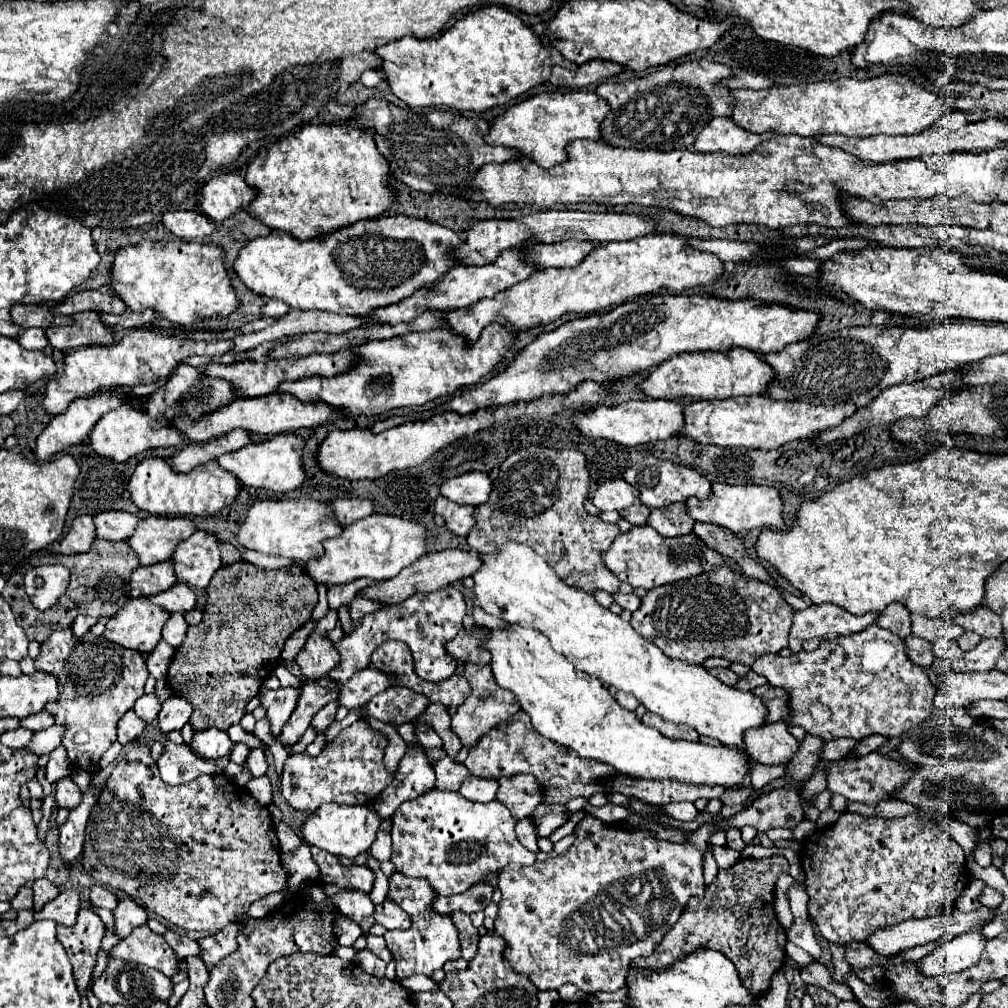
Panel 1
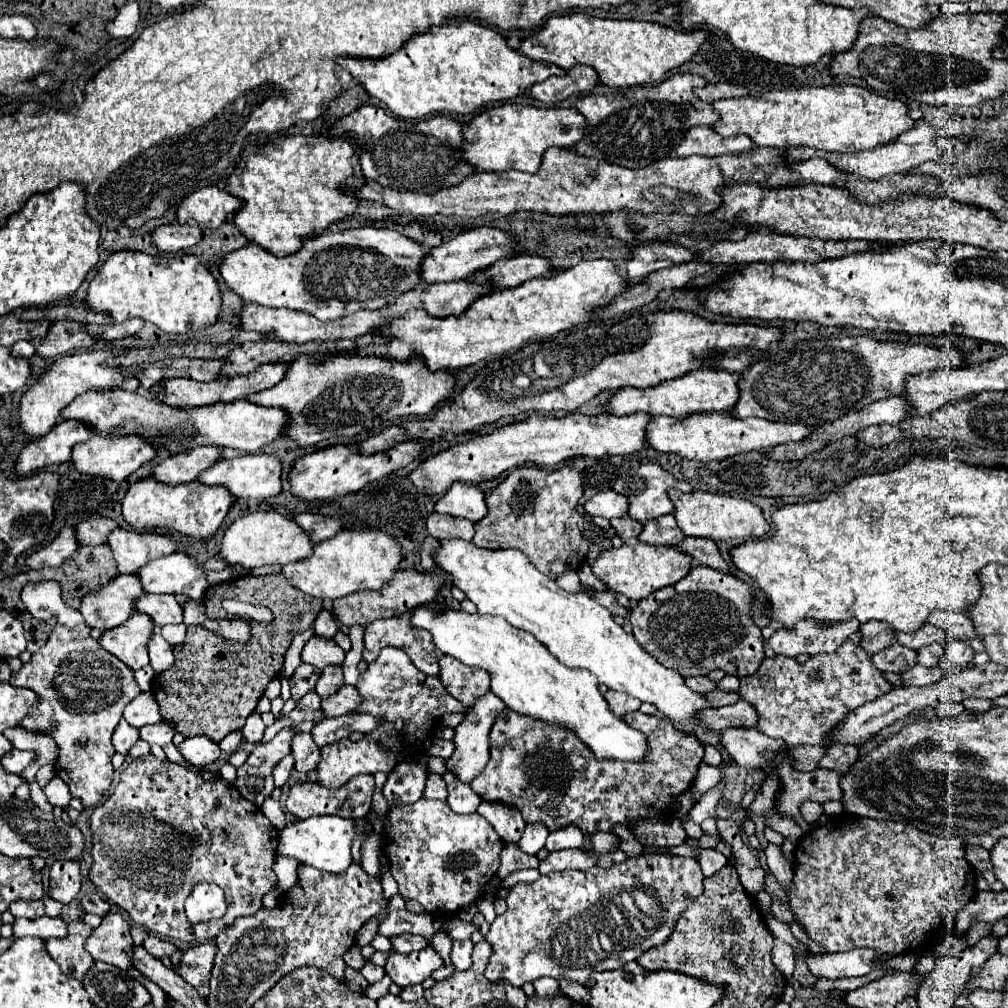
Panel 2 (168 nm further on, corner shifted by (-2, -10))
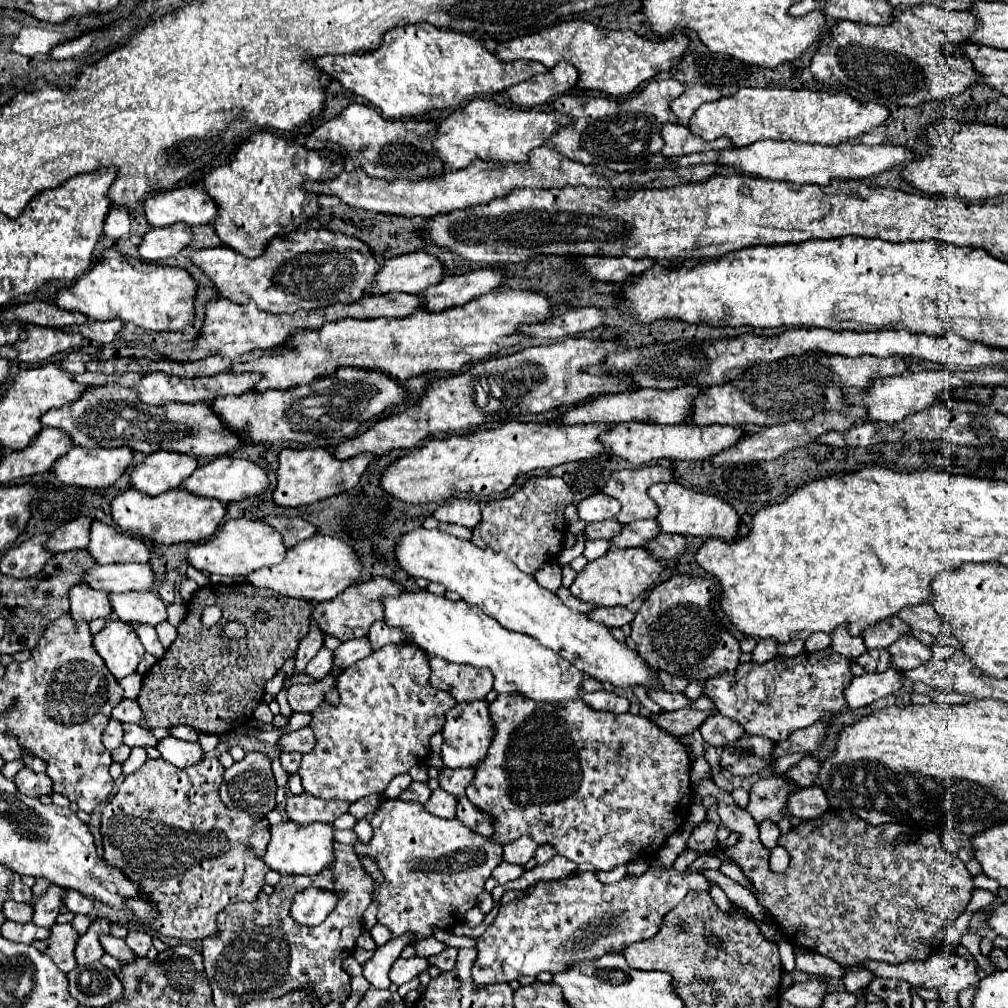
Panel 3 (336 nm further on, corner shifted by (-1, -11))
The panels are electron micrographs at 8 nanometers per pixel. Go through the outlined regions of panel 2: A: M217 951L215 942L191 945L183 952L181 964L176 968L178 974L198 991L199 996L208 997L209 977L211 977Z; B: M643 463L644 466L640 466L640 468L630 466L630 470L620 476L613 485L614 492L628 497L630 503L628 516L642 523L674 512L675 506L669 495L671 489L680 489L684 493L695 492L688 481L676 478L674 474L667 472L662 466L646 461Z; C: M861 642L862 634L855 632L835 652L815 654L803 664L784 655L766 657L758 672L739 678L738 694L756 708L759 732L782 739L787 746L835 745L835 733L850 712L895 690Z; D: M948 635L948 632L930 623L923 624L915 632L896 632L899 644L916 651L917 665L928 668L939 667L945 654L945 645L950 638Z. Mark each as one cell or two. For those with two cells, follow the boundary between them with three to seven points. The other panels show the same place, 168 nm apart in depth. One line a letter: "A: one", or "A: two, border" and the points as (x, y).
A: one
B: one
C: one
D: two, border (944, 645), (938, 642), (929, 643), (916, 651)

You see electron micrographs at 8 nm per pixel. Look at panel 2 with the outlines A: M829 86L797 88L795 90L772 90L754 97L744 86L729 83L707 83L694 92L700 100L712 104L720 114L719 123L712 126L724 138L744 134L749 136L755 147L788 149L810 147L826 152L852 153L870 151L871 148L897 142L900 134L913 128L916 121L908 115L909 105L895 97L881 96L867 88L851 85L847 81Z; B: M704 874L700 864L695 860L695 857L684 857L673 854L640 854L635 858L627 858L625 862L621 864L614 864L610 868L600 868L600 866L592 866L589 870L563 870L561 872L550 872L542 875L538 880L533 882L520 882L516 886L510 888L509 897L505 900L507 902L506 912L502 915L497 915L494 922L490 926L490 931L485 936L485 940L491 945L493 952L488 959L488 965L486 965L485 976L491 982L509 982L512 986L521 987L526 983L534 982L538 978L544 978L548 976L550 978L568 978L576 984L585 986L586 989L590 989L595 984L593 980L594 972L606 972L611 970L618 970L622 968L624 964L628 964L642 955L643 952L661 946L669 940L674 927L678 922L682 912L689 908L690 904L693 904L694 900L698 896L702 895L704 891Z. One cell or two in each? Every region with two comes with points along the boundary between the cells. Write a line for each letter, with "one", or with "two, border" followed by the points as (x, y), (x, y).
A: two, border (751, 95), (722, 98), (712, 104)
B: one

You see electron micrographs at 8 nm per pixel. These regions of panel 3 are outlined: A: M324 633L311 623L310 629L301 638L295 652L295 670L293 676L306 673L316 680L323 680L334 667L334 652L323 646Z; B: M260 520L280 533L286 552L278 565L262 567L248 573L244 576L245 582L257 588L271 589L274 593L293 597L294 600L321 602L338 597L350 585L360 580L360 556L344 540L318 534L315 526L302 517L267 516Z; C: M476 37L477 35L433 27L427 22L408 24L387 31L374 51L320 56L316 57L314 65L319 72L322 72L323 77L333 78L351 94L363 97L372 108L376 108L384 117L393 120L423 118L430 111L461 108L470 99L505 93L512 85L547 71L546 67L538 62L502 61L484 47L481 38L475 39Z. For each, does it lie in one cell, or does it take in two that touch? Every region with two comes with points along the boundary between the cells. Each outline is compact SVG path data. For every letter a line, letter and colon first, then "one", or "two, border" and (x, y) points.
A: two, border (324, 646), (306, 664), (304, 671)
B: two, border (316, 534), (301, 540), (286, 548)
C: one

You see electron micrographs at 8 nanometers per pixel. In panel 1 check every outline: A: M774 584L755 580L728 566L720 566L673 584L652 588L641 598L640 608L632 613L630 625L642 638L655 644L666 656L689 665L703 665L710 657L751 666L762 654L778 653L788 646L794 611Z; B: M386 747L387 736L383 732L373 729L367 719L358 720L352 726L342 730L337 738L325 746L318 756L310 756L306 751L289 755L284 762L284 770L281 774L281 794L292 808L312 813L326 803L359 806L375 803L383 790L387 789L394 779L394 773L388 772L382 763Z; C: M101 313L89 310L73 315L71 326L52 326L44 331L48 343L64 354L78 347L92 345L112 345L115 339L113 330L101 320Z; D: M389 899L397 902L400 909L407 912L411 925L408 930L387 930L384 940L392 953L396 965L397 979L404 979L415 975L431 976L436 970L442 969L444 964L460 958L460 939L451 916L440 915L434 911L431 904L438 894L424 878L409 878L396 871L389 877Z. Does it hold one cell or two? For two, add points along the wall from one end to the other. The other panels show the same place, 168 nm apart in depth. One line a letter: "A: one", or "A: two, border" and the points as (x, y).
A: one
B: one
C: one
D: one

